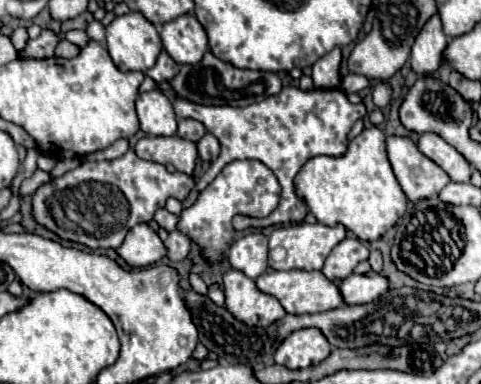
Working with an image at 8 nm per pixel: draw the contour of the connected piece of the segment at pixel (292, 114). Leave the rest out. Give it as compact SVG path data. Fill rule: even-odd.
M286 86L278 94L258 104L250 104L246 108L202 106L202 104L176 98L174 112L178 120L194 118L202 122L206 130L214 134L222 146L220 156L210 164L208 172L196 182L194 190L184 200L184 208L190 208L190 204L194 204L194 200L198 198L198 192L202 192L202 188L206 188L218 176L218 172L234 160L260 160L276 174L282 186L278 208L268 218L236 218L236 230L304 222L308 214L308 206L296 194L296 188L294 188L296 174L300 172L302 164L306 164L306 160L314 156L344 156L348 148L348 132L352 124L358 118L366 116L364 104L350 104L346 94L338 88L304 92L294 86Z

